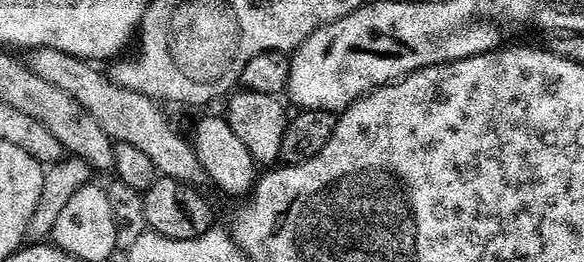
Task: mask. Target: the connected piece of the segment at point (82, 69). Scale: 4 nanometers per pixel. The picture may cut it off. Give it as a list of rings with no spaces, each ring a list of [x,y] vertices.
[[[39,48],[28,53],[27,63],[31,71],[39,74],[39,78],[71,94],[71,98],[75,98],[75,102],[79,102],[79,106],[83,106],[91,118],[98,120],[106,134],[116,143],[130,144],[143,150],[143,154],[155,162],[160,175],[170,176],[184,184],[198,183],[199,165],[193,153],[193,145],[173,129],[172,122],[161,113],[163,108],[158,101],[113,83],[102,69],[101,72],[97,69],[100,67],[66,52]]]

